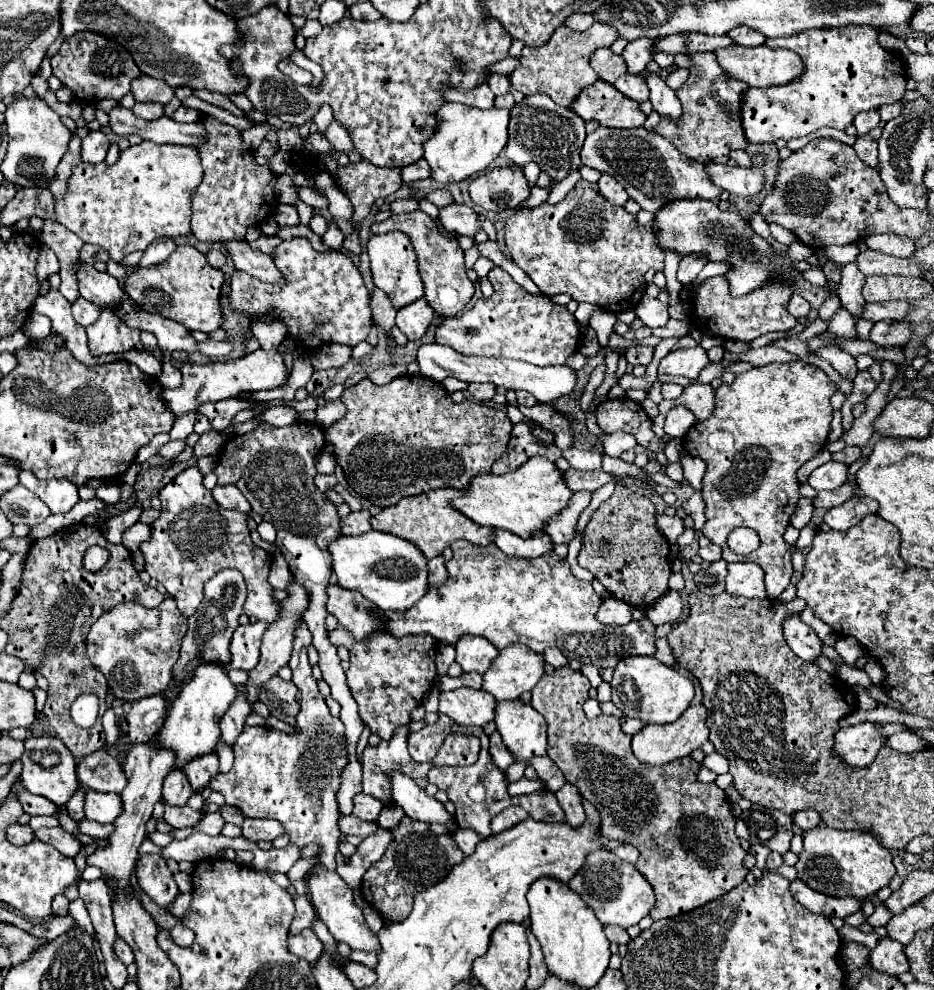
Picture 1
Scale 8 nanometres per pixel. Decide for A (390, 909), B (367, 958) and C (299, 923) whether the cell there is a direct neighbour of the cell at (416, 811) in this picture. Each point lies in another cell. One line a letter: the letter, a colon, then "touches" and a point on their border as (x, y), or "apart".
A: touches (417, 819)
B: apart
C: apart

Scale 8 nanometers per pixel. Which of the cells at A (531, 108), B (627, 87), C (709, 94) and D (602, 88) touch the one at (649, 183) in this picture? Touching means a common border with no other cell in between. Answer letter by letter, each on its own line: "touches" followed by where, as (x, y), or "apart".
A: touches (581, 147)
B: apart
C: touches (677, 149)
D: touches (620, 128)

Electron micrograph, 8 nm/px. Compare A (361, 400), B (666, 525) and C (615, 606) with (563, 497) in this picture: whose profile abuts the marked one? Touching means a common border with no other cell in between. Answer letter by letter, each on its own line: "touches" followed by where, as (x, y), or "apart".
A: touches (474, 478)
B: apart
C: apart

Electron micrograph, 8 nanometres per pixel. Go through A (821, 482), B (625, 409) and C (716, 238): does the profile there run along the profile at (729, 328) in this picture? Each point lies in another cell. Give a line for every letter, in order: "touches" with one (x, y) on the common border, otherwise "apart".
A: apart
B: apart
C: touches (756, 288)

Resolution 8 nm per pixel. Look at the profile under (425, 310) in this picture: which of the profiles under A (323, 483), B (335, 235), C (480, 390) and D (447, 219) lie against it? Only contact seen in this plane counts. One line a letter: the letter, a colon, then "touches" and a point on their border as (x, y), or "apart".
A: apart
B: apart
C: apart
D: apart

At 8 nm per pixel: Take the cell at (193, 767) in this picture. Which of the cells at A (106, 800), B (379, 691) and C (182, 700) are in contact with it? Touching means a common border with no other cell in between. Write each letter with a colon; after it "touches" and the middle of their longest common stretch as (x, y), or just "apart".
A: apart
B: apart
C: touches (197, 757)

